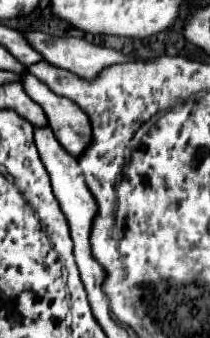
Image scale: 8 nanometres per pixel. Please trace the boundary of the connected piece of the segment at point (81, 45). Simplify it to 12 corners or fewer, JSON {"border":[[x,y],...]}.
{"border":[[25,36],[49,64],[95,80],[113,64],[137,60],[83,38]]}

